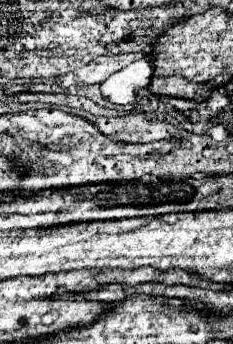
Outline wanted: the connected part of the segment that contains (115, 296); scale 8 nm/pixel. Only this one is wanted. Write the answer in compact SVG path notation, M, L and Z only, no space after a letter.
M110 285L102 287L100 291L92 291L92 295L78 295L78 299L96 299L96 301L124 301L126 287L124 285Z

